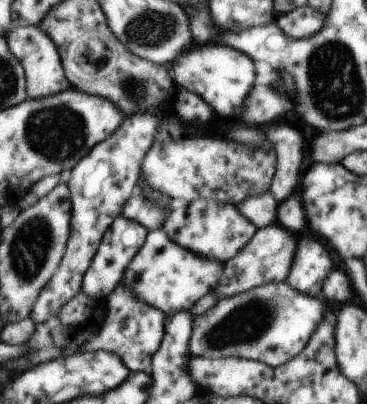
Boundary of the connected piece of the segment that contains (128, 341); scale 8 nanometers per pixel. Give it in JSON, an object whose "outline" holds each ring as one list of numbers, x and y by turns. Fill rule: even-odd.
{"outline":[[121,282,115,291,104,301,106,320,100,331,86,341,78,353,108,351,119,356,129,371,142,371,151,375,153,354,158,352,165,337,166,316,161,310,156,310,139,300,136,300,130,289]]}

